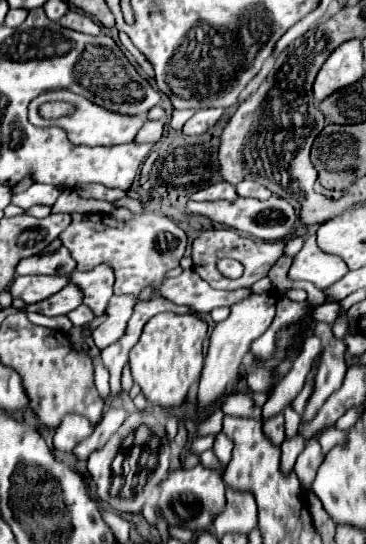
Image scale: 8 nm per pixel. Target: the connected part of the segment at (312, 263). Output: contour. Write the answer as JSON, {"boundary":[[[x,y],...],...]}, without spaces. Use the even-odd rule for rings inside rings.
{"boundary":[[[309,232],[303,248],[299,250],[299,254],[295,254],[287,276],[291,280],[311,280],[315,286],[329,288],[347,272],[349,272],[347,264],[337,256],[321,252],[321,248],[317,248],[315,242],[315,232]]]}

